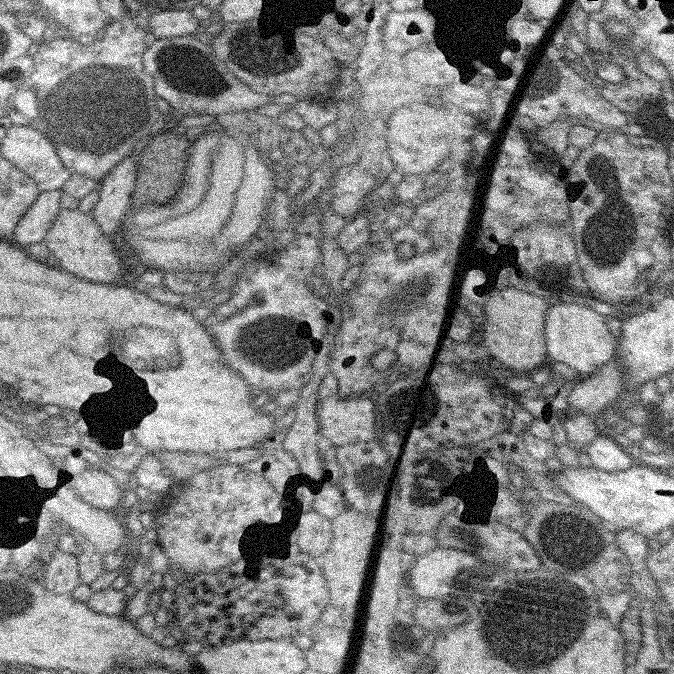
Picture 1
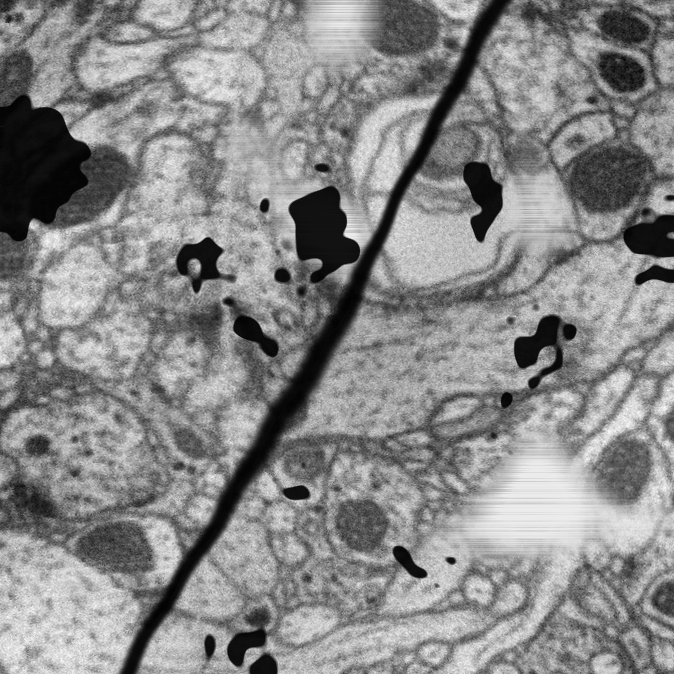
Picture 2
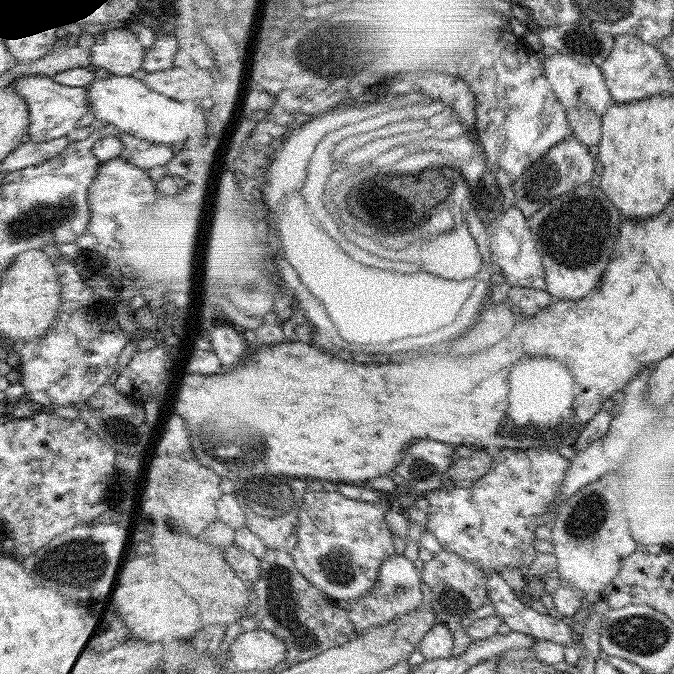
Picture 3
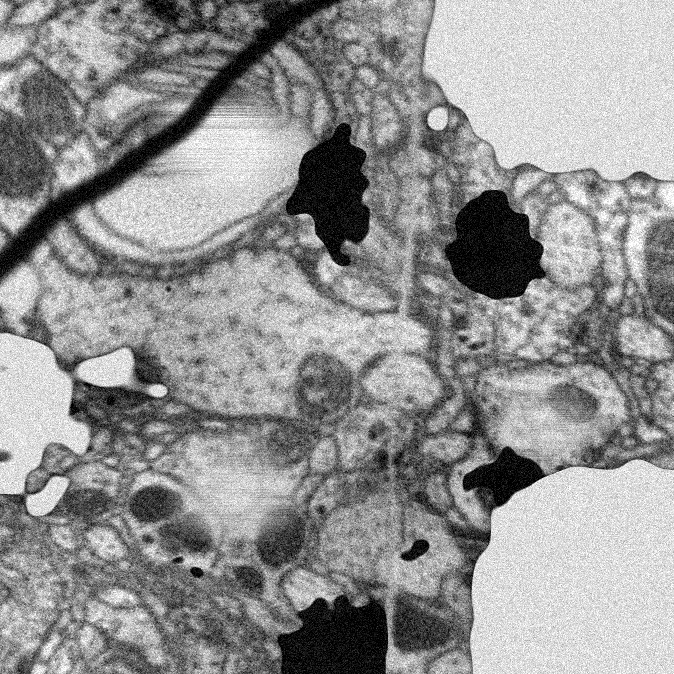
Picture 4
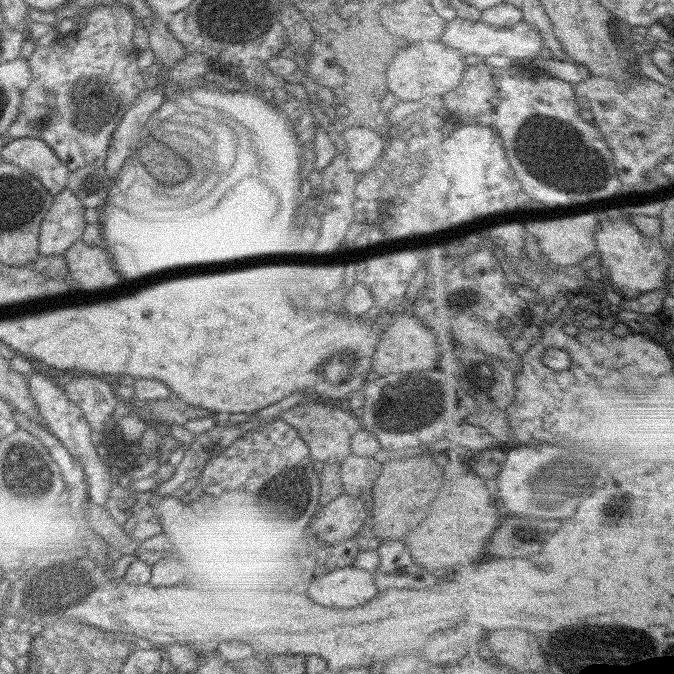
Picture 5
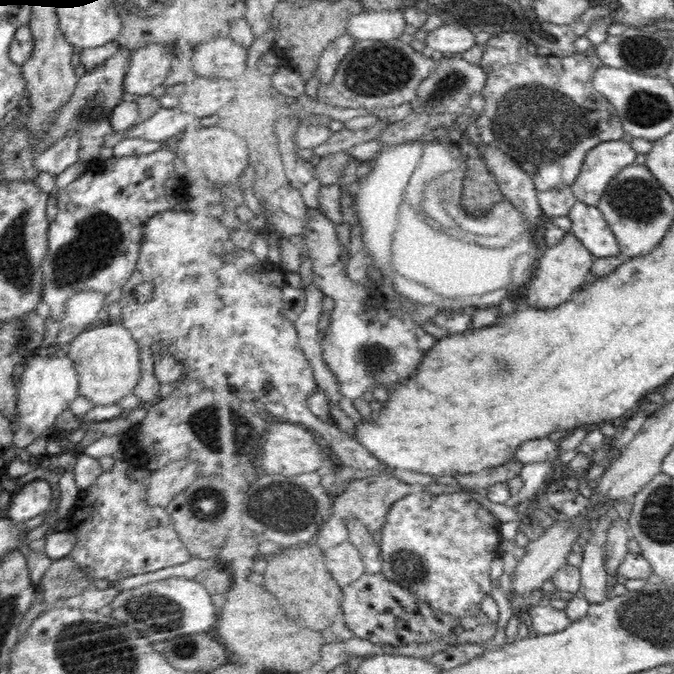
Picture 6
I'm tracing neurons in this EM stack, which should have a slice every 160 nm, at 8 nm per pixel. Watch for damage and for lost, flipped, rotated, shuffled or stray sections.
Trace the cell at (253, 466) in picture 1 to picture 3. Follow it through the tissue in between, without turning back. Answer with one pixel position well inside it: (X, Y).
(268, 504)

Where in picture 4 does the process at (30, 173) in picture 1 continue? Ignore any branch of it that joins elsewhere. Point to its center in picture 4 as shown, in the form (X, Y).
(31, 92)

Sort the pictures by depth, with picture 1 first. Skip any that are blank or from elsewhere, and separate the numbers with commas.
1, 6, 5, 2, 3, 4

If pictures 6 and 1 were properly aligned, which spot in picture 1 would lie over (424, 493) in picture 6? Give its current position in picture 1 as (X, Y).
(240, 475)

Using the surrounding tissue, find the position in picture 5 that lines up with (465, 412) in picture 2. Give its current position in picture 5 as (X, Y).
(160, 394)

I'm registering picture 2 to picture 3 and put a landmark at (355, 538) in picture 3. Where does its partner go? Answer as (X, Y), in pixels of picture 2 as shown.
(375, 496)

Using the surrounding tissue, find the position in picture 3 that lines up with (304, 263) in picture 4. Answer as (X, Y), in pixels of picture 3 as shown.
(242, 347)

